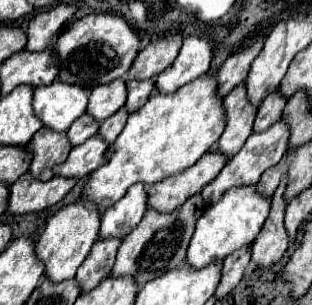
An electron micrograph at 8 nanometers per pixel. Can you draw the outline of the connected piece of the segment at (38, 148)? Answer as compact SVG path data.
M42 127L26 145L26 151L32 155L28 173L38 181L48 181L52 177L52 167L56 163L64 163L70 149L72 145L66 139L66 133L56 133Z

